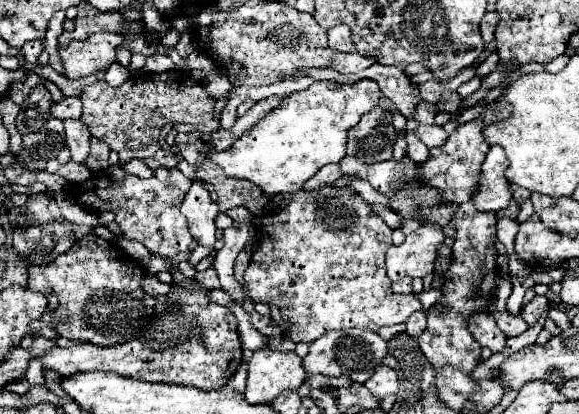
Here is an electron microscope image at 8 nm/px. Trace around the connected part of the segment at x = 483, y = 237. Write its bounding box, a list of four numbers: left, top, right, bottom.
[419,207,497,371]

